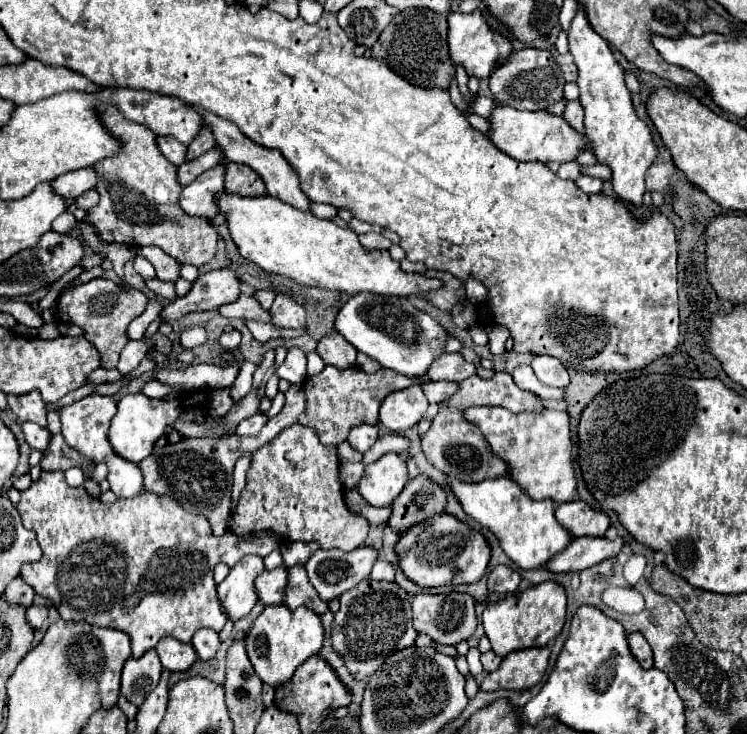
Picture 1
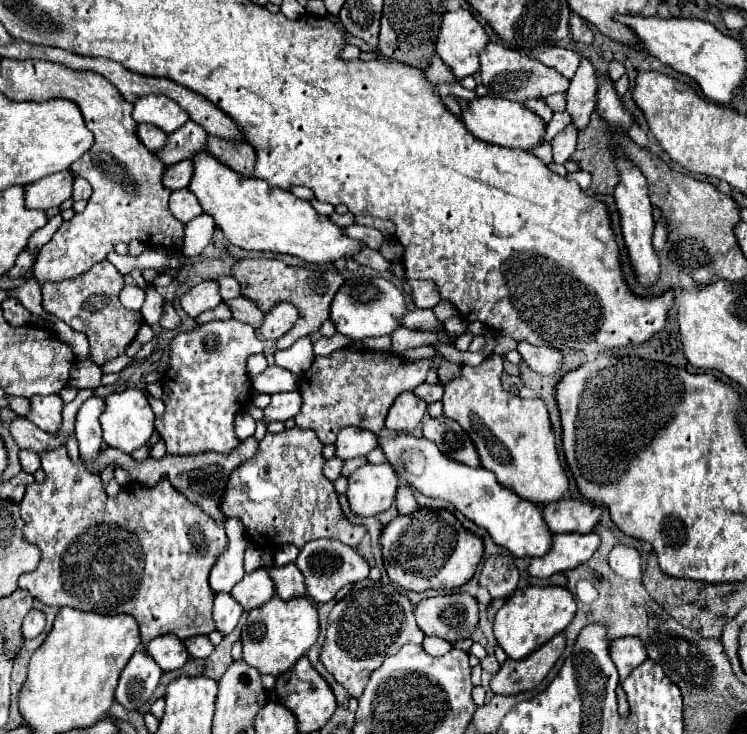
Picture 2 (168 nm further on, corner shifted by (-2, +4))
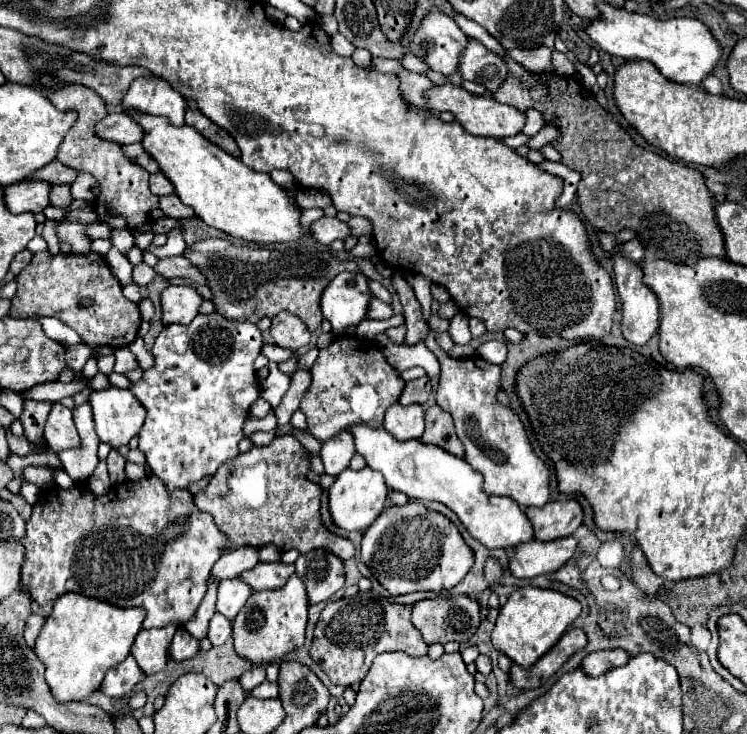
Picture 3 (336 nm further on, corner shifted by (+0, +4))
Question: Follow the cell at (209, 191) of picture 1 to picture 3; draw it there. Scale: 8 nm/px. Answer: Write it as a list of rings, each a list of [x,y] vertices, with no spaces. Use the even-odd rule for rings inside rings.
[[[177,195],[161,197],[161,199],[159,199],[159,207],[161,207],[161,211],[163,211],[167,217],[173,217],[173,219],[183,219],[183,217],[193,217],[193,215],[195,215],[195,211],[193,211],[191,207],[183,205]]]

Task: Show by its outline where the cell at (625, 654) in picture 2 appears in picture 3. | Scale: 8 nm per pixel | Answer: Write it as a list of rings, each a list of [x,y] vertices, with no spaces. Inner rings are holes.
[[[601,649],[601,651],[589,653],[583,659],[581,667],[587,675],[597,677],[597,675],[601,675],[601,673],[605,673],[605,671],[617,667],[617,665],[625,665],[629,659],[631,659],[631,655],[621,651],[621,649]]]

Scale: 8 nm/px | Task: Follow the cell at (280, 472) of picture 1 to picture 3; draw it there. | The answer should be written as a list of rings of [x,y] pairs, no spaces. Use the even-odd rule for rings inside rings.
[[[279,435],[265,447],[253,447],[247,453],[241,453],[237,459],[225,463],[217,475],[211,477],[209,485],[195,495],[195,505],[199,511],[209,513],[217,527],[227,533],[229,543],[227,551],[251,545],[251,547],[263,547],[263,545],[277,545],[279,551],[297,549],[301,553],[307,553],[309,549],[327,549],[335,553],[339,559],[349,559],[355,555],[355,545],[349,539],[337,537],[333,531],[329,531],[323,525],[321,519],[321,487],[307,479],[307,473],[311,471],[311,453],[293,437],[293,435]]]

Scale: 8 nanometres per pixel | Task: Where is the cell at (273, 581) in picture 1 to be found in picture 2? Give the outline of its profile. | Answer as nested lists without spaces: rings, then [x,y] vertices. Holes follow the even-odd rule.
[[[257,569],[255,573],[245,575],[233,589],[231,589],[231,597],[245,609],[251,611],[255,607],[261,607],[263,603],[267,603],[275,593],[275,587],[271,583],[269,571]]]

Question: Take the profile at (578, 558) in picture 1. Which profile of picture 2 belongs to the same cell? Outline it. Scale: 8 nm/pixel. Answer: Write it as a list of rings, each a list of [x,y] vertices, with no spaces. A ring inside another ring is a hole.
[[[565,533],[551,537],[551,549],[543,557],[533,557],[527,573],[531,577],[551,577],[555,573],[563,573],[575,569],[577,565],[591,559],[591,555],[599,547],[597,533]]]

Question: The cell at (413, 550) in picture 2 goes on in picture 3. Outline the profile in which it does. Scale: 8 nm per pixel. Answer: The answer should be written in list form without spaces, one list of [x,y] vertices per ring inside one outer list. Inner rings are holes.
[[[409,501],[403,507],[387,507],[361,541],[361,561],[367,563],[377,581],[395,597],[415,591],[449,591],[473,567],[473,551],[459,529],[445,515]]]

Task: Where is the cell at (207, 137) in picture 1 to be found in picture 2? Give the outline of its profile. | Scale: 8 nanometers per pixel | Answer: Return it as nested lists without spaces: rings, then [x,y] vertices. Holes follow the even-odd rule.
[[[189,121],[175,133],[169,133],[167,143],[153,153],[163,161],[165,167],[169,167],[183,159],[189,159],[195,151],[205,149],[205,143],[207,143],[207,133],[203,131],[203,127]]]

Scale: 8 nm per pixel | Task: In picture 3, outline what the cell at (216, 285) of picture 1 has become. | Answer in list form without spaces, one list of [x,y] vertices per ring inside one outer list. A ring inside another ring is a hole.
[[[169,285],[161,293],[161,307],[163,307],[163,323],[181,323],[187,325],[197,313],[203,297],[195,287],[189,285]]]

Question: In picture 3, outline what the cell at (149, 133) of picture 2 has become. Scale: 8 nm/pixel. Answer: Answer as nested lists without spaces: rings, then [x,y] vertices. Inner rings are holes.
[[[113,113],[107,115],[99,125],[97,125],[97,135],[101,139],[111,139],[115,143],[121,145],[129,145],[129,143],[137,143],[143,139],[143,131],[141,125],[135,123],[129,115],[125,113]]]

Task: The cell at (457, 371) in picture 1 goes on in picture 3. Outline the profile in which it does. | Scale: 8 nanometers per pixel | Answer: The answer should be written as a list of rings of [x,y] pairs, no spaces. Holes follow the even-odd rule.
[[[349,335],[337,337],[329,347],[319,351],[311,367],[311,387],[301,399],[301,411],[307,417],[307,429],[317,439],[329,439],[337,431],[349,429],[353,423],[381,427],[387,407],[399,401],[405,387],[399,371],[389,365],[383,351],[371,339],[355,339]]]

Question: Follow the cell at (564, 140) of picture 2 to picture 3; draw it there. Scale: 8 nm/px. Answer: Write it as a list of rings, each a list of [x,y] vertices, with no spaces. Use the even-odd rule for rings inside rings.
[[[543,127],[535,137],[531,137],[527,145],[531,149],[543,149],[545,145],[557,143],[557,139],[561,139],[561,131],[557,131],[557,127]]]

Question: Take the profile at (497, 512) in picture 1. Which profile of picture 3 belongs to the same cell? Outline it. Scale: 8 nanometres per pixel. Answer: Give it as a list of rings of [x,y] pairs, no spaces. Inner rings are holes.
[[[361,423],[353,425],[349,431],[355,437],[357,453],[365,457],[371,469],[383,473],[389,489],[401,491],[417,501],[437,501],[447,505],[459,517],[465,529],[487,549],[513,549],[535,539],[531,521],[527,519],[525,511],[509,497],[487,495],[483,491],[483,475],[473,471],[465,459],[449,455],[441,447],[423,443],[421,439],[399,441],[383,427],[371,429]]]

